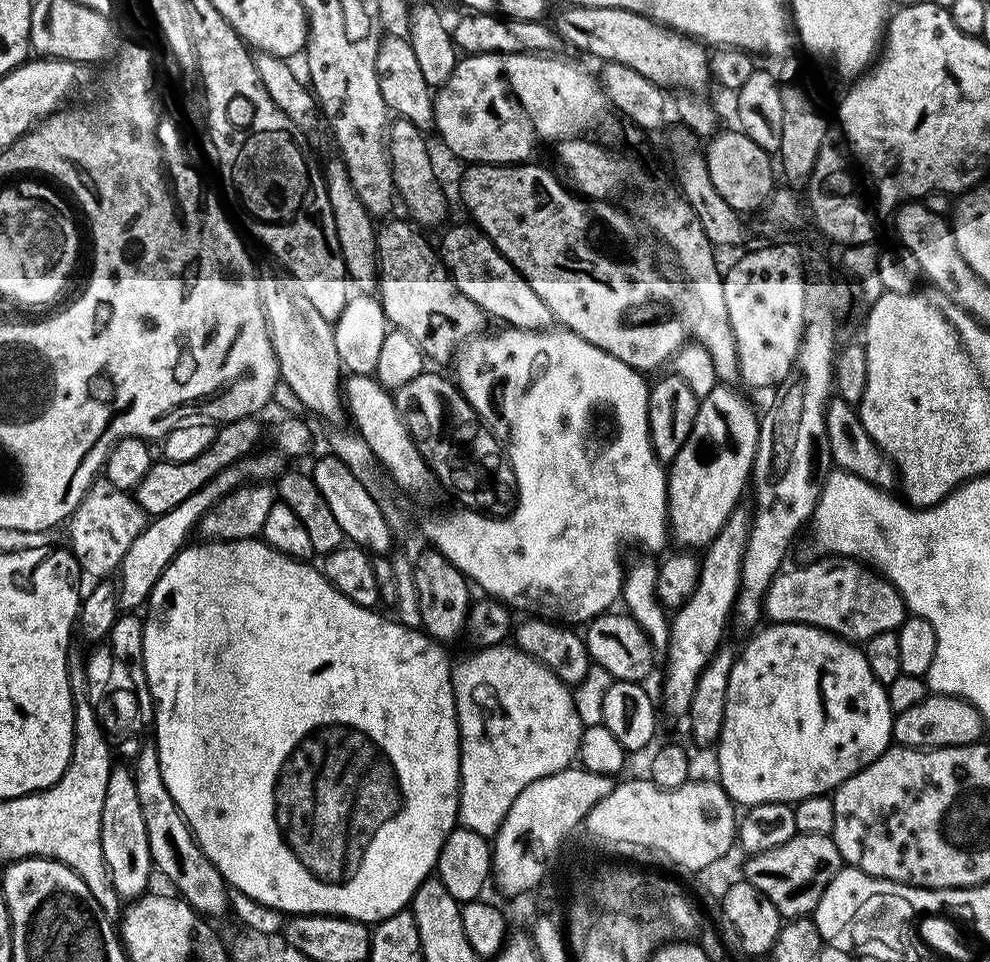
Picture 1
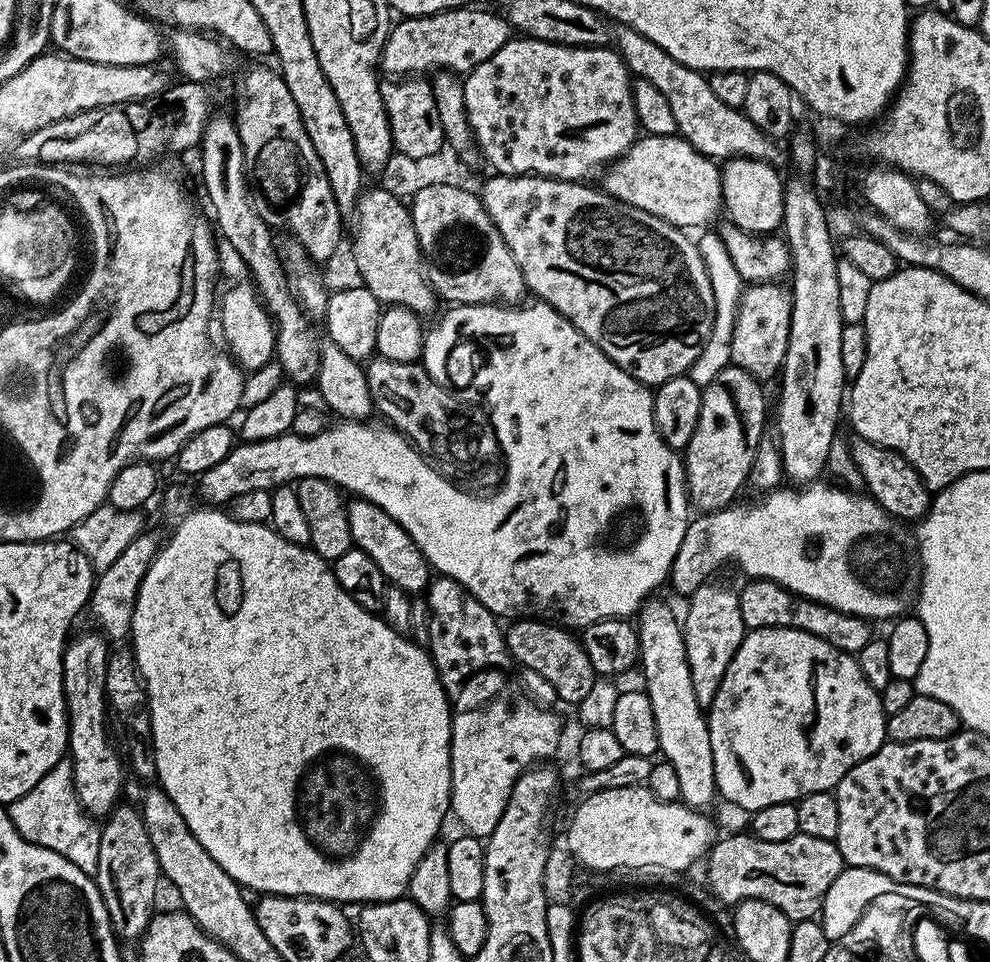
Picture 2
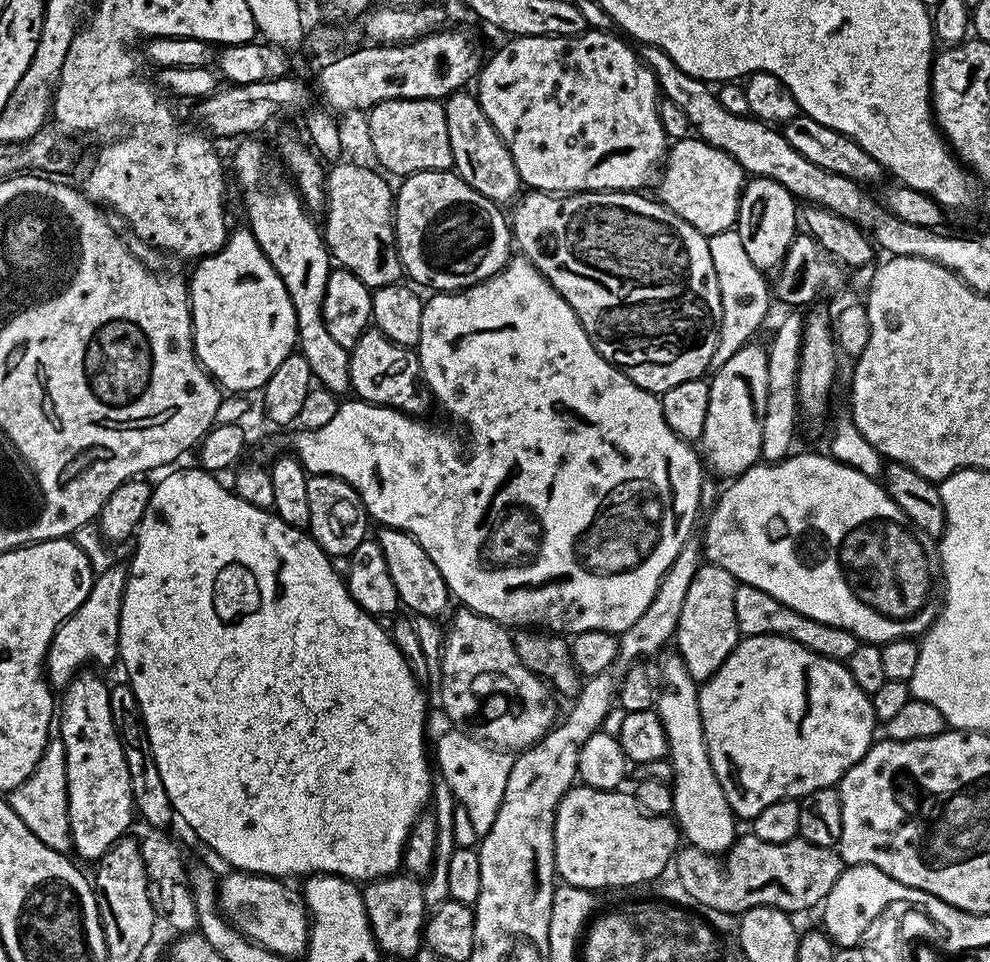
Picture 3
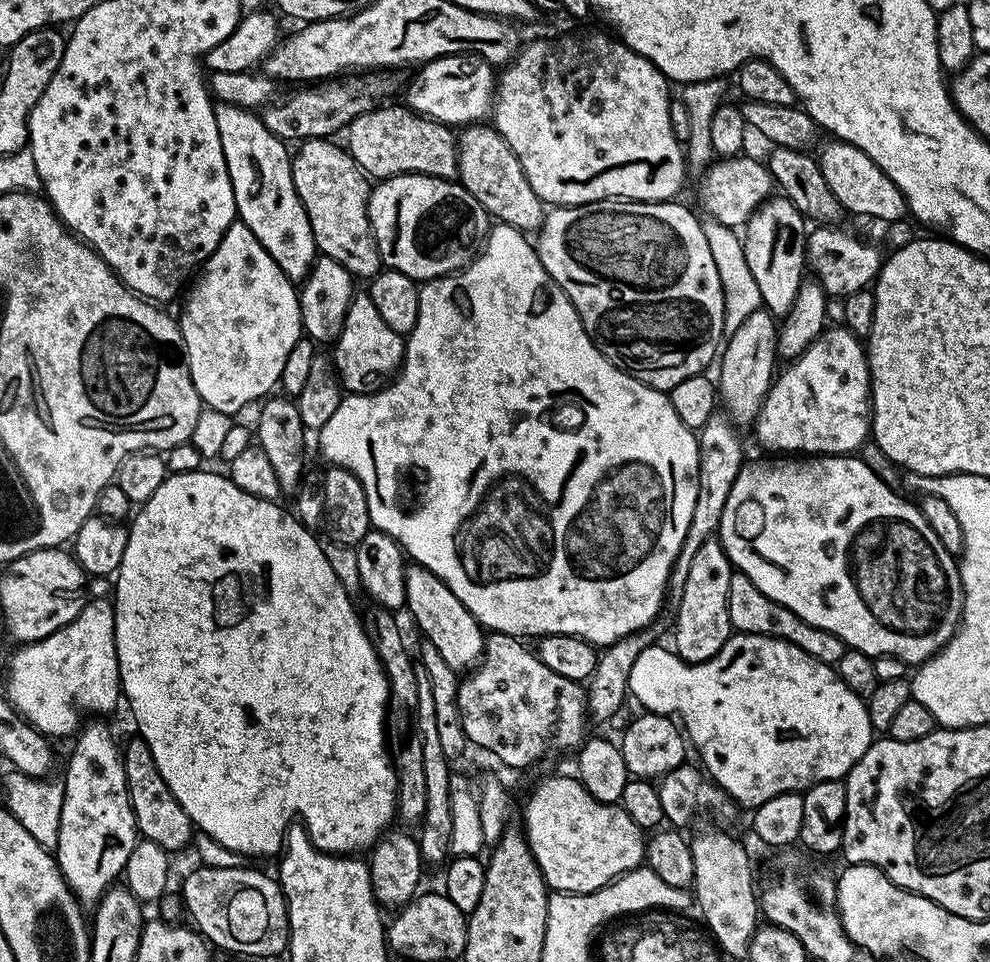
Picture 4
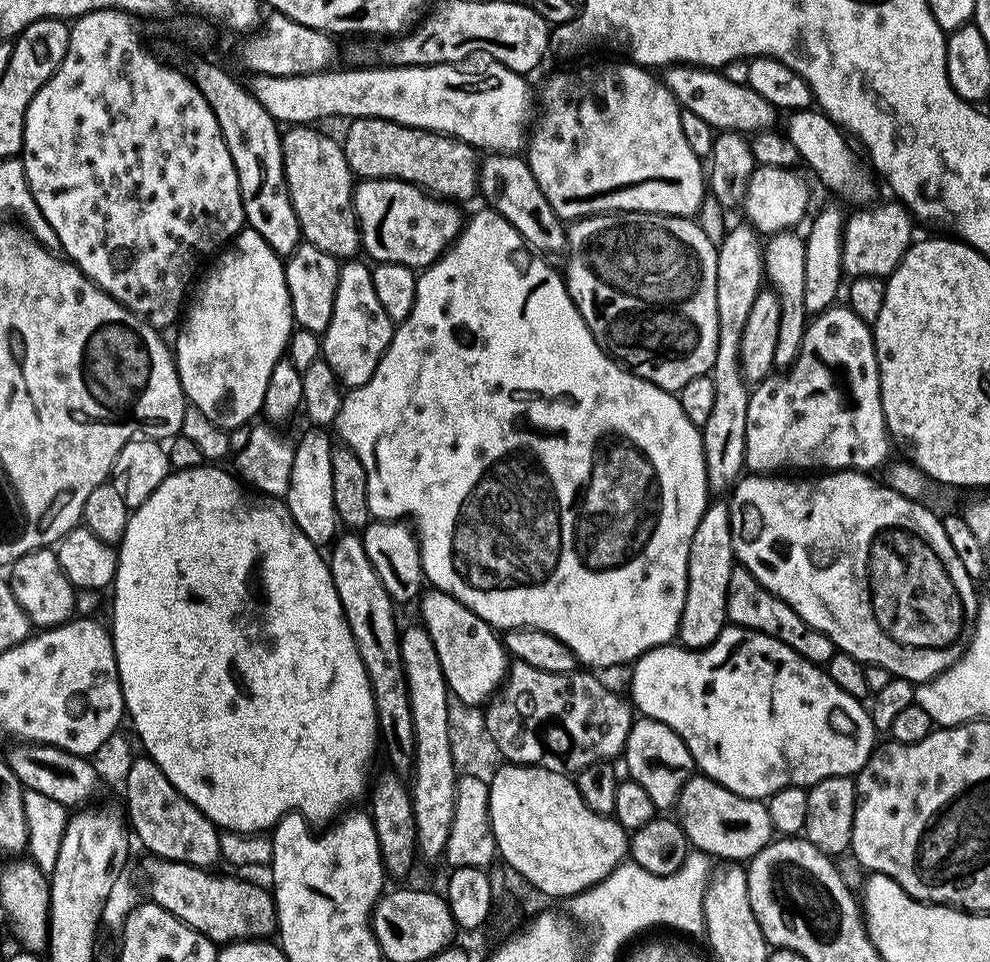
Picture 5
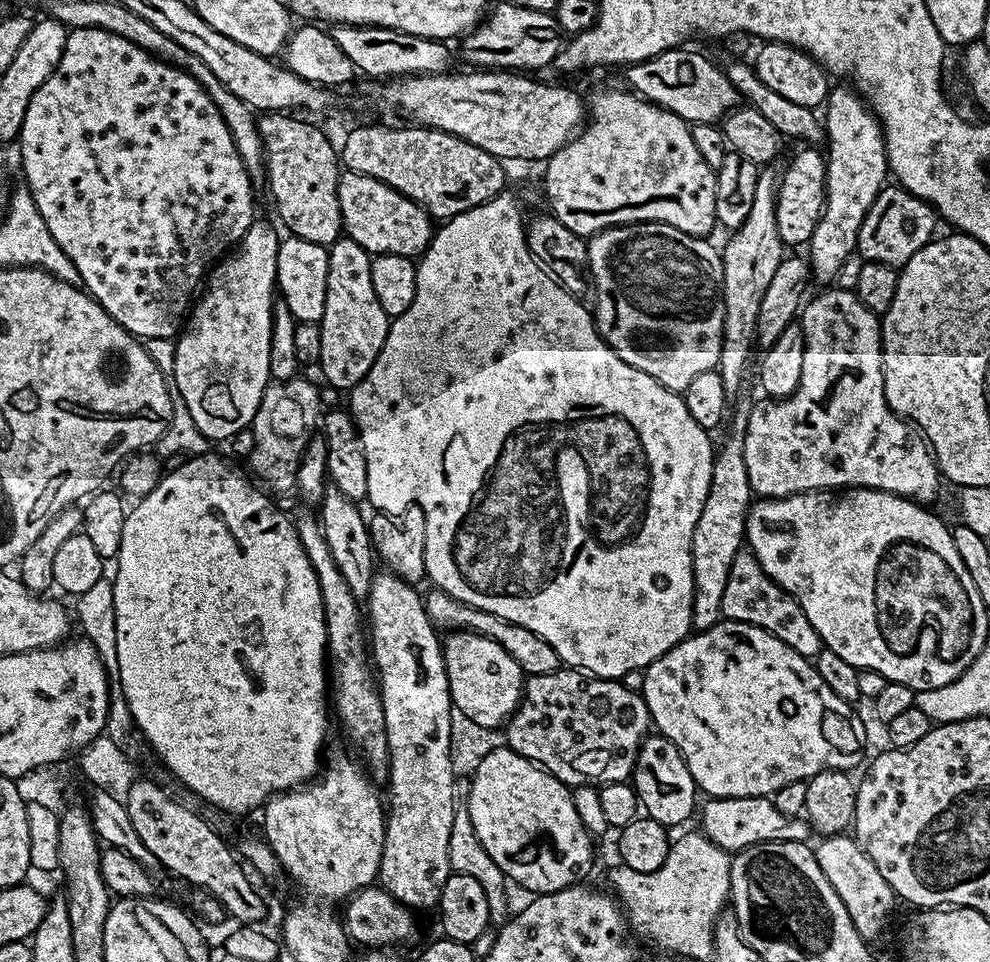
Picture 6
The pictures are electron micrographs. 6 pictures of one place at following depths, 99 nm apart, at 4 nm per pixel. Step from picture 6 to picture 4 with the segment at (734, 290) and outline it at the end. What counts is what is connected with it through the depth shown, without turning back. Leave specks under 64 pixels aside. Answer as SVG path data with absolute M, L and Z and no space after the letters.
M720 410L713 414L710 422L706 422L706 426L698 430L698 498L694 498L694 514L690 514L690 530L686 530L686 538L682 542L680 553L668 579L669 597L678 598L682 594L686 574L690 574L690 566L694 563L694 554L698 554L702 542L713 539L720 531L722 510L726 510L726 498L730 498L734 478L738 478L740 469L746 463L744 444L736 432L739 432L737 425Z

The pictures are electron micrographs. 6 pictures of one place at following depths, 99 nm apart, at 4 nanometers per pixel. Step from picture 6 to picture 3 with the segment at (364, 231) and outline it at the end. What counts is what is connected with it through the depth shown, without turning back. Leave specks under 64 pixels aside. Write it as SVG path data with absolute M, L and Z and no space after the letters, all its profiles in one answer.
M452 170L415 172L413 176L403 177L399 184L394 192L392 225L396 227L396 253L400 259L401 269L413 285L421 289L432 288L428 290L436 294L463 292L464 289L498 274L508 265L508 261L514 255L514 237L509 217L501 205L478 194L478 190L470 187Z

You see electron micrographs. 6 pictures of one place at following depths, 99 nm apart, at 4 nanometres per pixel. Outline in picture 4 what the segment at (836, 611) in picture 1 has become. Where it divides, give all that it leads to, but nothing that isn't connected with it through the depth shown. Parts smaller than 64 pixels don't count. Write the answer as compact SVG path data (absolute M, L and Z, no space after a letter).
M733 571L730 578L728 609L730 622L736 632L744 632L748 636L773 636L775 640L785 640L798 646L798 650L806 650L810 658L818 658L818 662L823 664L834 666L846 651L846 646L842 638L838 638L838 634L830 634L826 630L810 626L786 606L766 598L766 594L762 594L762 590L758 590L758 586L754 586L754 582L750 582L750 578L746 578L746 574L741 572Z

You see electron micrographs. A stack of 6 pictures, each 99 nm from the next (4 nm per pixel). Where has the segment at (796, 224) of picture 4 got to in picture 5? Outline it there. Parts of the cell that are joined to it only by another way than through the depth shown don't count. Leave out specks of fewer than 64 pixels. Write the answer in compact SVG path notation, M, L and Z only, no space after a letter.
M796 230L777 232L767 237L764 249L764 274L767 283L774 289L780 300L782 318L778 320L778 342L774 346L774 365L777 369L791 368L800 353L804 331L808 329L810 314L802 302L804 280L806 278L806 250L804 236Z

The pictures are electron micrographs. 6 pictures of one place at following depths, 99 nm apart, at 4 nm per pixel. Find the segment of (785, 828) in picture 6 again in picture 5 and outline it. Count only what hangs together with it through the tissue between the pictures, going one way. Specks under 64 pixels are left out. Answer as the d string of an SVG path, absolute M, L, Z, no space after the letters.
M694 774L680 787L676 795L675 819L681 833L695 851L704 852L720 862L747 862L766 845L772 843L774 833L764 800L751 800L726 790L709 776Z

